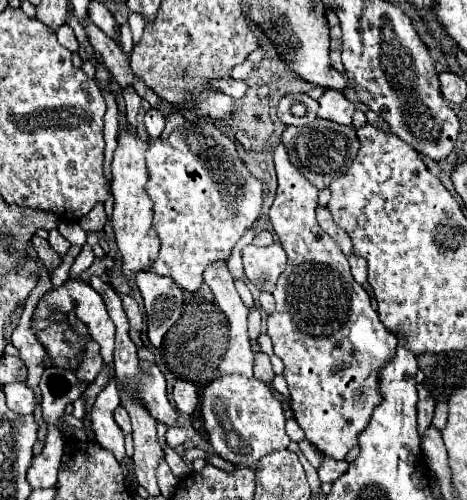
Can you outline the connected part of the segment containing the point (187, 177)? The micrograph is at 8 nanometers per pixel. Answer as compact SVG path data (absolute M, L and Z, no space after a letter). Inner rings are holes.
M196 119L196 125L186 121L182 129L174 129L170 137L150 139L146 149L146 167L150 181L144 189L154 203L150 233L160 239L160 253L152 271L172 277L176 285L186 291L198 291L204 283L204 269L216 261L228 261L238 239L258 219L264 187L242 163L234 141L208 119Z

